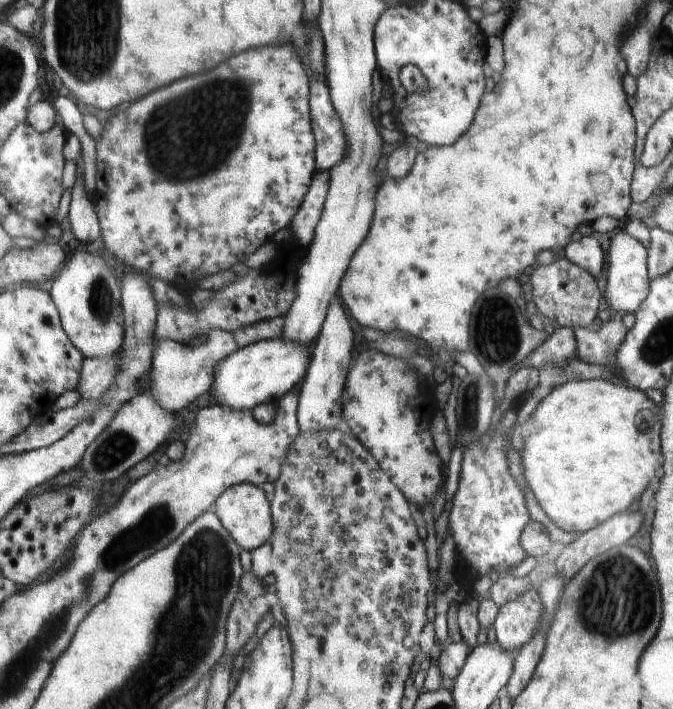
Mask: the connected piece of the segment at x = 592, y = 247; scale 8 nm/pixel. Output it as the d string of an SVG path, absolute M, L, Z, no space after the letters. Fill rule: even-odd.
M580 236L576 241L569 242L564 252L564 259L572 264L580 266L582 270L588 270L594 280L599 280L602 276L604 266L604 254L599 240L594 236Z

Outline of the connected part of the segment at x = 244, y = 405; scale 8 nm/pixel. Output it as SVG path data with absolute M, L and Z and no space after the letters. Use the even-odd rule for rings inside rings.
M280 337L278 340L261 340L226 354L224 360L220 358L216 362L212 374L214 382L208 388L212 390L212 400L208 404L236 410L252 410L259 404L277 404L287 392L299 387L310 364L310 352L306 346Z

